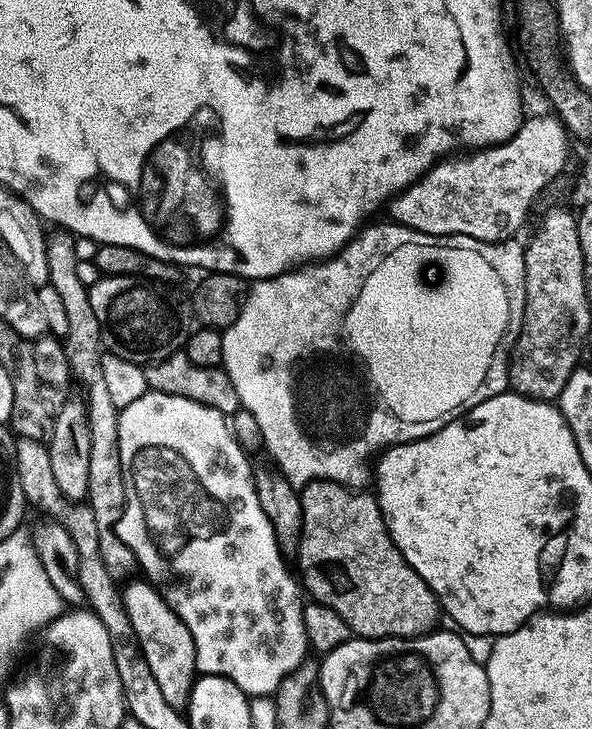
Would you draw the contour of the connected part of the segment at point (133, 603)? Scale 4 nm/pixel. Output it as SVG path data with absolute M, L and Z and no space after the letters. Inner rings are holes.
M129 583L129 588L125 587L122 592L126 614L133 623L141 650L150 664L150 671L158 682L166 702L179 710L187 709L188 700L192 697L192 685L198 679L194 638L190 638L190 630L186 630L182 618L174 614L172 607L151 584L131 584Z

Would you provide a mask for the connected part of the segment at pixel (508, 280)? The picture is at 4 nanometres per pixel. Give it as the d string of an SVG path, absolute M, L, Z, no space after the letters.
M395 222L387 223L369 223L361 227L336 255L323 262L301 267L283 276L270 276L266 280L255 281L247 289L238 318L229 328L223 329L223 370L230 382L234 382L234 390L238 390L241 409L252 415L252 420L264 439L264 448L272 455L279 474L292 485L303 486L311 480L332 480L346 488L363 489L367 485L364 483L367 480L369 483L370 480L370 465L385 448L426 438L509 387L510 350L516 347L520 327L524 324L525 245L519 244L519 239L516 238L502 240L498 244L487 244L485 240L469 236L431 236Z

